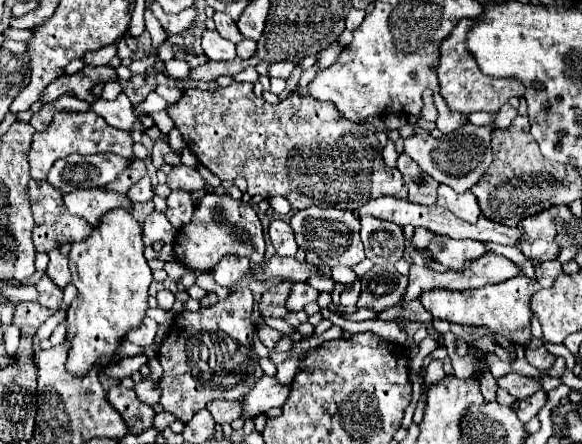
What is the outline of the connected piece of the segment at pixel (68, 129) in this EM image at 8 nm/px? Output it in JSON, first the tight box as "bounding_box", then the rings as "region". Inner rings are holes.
{"bounding_box":[29,111,133,179],"region":[[[85,111],[77,113],[55,113],[51,125],[33,135],[33,143],[31,143],[31,151],[29,151],[29,165],[31,165],[31,177],[33,179],[45,179],[49,169],[53,167],[53,163],[57,159],[63,159],[67,155],[95,155],[95,153],[115,153],[123,159],[131,159],[133,157],[133,139],[129,131],[121,131],[111,127],[101,115],[97,115],[95,111]]]}

